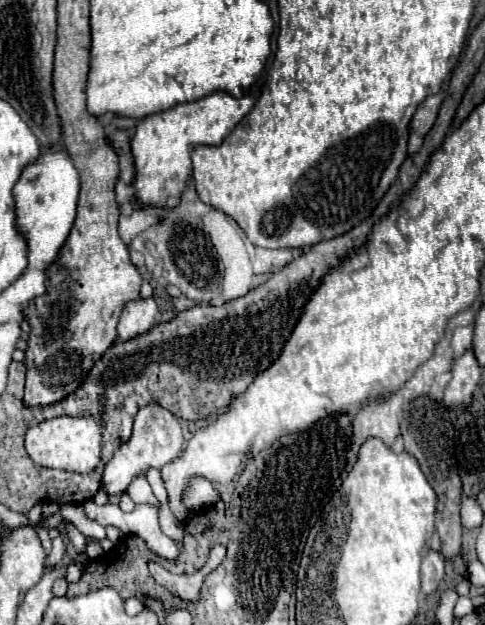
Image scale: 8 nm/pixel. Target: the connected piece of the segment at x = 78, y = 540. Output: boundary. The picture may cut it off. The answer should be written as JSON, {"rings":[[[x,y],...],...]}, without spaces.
{"rings":[[[66,521],[66,525],[64,525],[64,535],[70,539],[70,543],[76,547],[78,553],[86,551],[86,539],[84,539],[84,535],[82,535],[72,523],[68,523],[68,521]]]}

